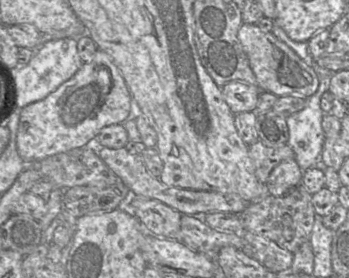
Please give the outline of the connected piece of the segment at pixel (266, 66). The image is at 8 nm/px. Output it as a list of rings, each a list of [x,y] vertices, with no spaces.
[[[243,23],[238,30],[237,37],[261,91],[268,91],[277,97],[290,95],[305,98],[309,98],[317,91],[320,77],[313,67],[308,66],[304,60],[272,32],[264,32],[255,24]]]

